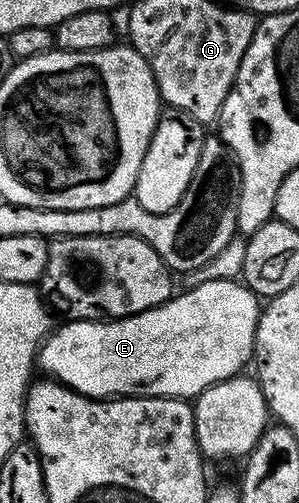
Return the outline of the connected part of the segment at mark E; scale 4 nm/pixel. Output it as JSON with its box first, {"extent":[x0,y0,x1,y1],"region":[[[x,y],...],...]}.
{"extent":[39,279,261,401],"region":[[[207,279],[189,288],[154,309],[124,319],[64,321],[41,343],[39,370],[92,399],[171,397],[188,401],[215,383],[239,376],[254,355],[261,300],[236,279]]]}

